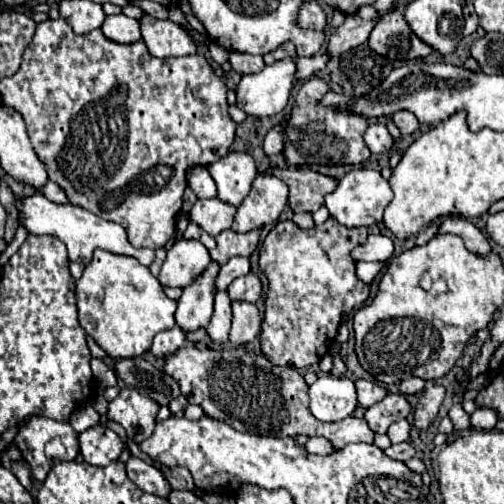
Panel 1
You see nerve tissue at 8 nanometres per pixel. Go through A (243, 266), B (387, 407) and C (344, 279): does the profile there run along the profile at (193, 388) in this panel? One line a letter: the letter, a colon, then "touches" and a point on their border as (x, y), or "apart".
A: apart
B: touches (369, 425)
C: touches (279, 364)

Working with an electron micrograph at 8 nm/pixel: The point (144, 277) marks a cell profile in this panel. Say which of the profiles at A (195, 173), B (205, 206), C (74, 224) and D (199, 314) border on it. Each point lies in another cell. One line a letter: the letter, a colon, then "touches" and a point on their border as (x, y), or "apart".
A: apart
B: apart
C: touches (118, 254)
D: touches (175, 313)

